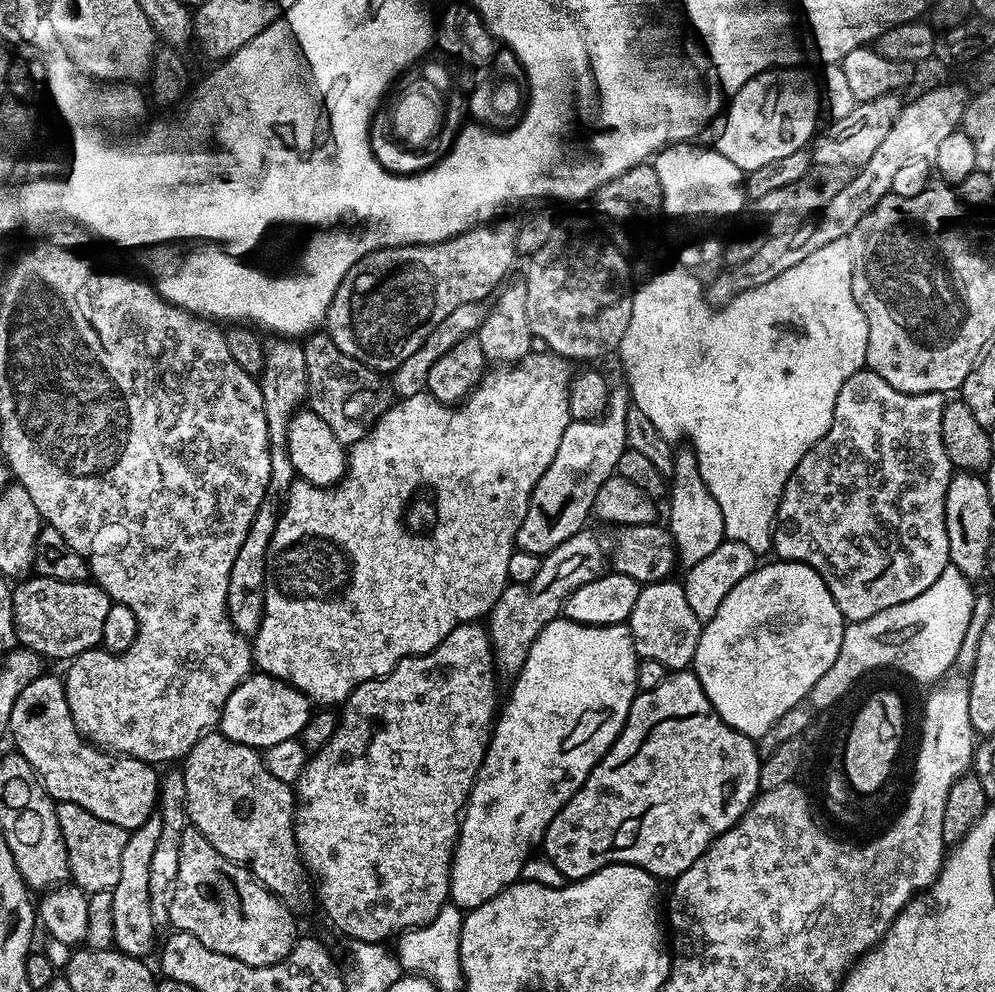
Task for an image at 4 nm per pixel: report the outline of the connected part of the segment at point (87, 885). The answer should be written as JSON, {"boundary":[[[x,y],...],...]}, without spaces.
{"boundary":[[[56,804],[56,821],[62,838],[67,883],[82,889],[87,895],[111,891],[121,877],[122,852],[130,834],[115,825],[99,821],[79,806],[69,804]]]}

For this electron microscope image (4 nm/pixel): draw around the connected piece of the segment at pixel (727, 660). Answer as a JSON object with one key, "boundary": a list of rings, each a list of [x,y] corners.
{"boundary":[[[777,559],[775,563],[761,563],[753,568],[750,574],[746,574],[746,578],[742,578],[742,582],[738,582],[738,586],[734,586],[734,590],[730,590],[730,594],[726,594],[722,606],[718,606],[718,614],[714,614],[714,618],[707,620],[701,627],[698,650],[691,663],[698,682],[702,682],[702,690],[706,690],[706,698],[710,698],[717,714],[734,730],[738,730],[750,738],[766,734],[766,730],[770,730],[770,726],[774,726],[774,722],[778,722],[778,718],[782,718],[782,714],[786,714],[786,710],[801,707],[807,701],[814,682],[818,682],[818,678],[822,678],[822,674],[826,674],[826,670],[830,670],[830,666],[834,666],[834,658],[838,658],[838,650],[842,650],[842,638],[846,627],[844,615],[838,610],[826,582],[813,568],[793,560]]]}

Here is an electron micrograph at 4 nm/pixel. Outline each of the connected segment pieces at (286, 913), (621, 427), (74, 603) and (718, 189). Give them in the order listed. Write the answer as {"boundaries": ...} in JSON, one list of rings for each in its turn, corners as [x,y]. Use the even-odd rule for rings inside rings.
{"boundaries":[[[[188,826],[182,834],[182,842],[179,847],[178,866],[174,869],[172,880],[172,889],[168,892],[168,912],[166,908],[166,916],[172,919],[171,927],[178,932],[185,932],[186,934],[194,934],[194,938],[198,938],[198,942],[202,942],[202,946],[206,946],[210,950],[214,950],[214,954],[222,954],[229,956],[234,962],[244,964],[247,968],[259,968],[261,970],[266,968],[281,968],[283,964],[288,964],[289,961],[296,956],[297,952],[302,946],[302,939],[300,940],[300,924],[302,928],[301,917],[290,907],[286,906],[279,898],[274,890],[270,890],[268,886],[263,884],[253,872],[246,870],[246,866],[238,866],[238,862],[234,862],[230,858],[226,858],[226,854],[219,852],[212,843],[206,838],[206,834],[202,834],[202,830]]],[[[613,387],[608,393],[608,405],[599,420],[572,420],[562,434],[558,454],[554,462],[546,466],[546,474],[538,478],[532,496],[528,499],[526,518],[518,526],[516,547],[543,558],[554,546],[562,546],[566,538],[578,534],[592,516],[594,498],[602,482],[614,475],[618,458],[628,447],[626,438],[626,414],[630,405],[627,387]]],[[[29,575],[21,579],[12,590],[14,606],[14,626],[16,638],[21,648],[37,652],[42,658],[71,662],[83,652],[93,651],[101,643],[106,614],[109,613],[113,600],[94,582],[58,582],[54,578]]],[[[685,142],[682,144],[670,144],[667,148],[661,148],[651,161],[651,166],[658,174],[658,182],[662,182],[662,194],[664,195],[664,216],[672,219],[678,227],[684,231],[684,240],[680,244],[678,259],[688,269],[699,270],[703,264],[712,264],[719,261],[722,256],[722,240],[712,236],[716,232],[716,227],[723,220],[728,220],[731,216],[736,216],[746,205],[746,193],[744,191],[744,181],[746,174],[730,158],[722,158],[715,147],[703,148],[700,142]]]]}

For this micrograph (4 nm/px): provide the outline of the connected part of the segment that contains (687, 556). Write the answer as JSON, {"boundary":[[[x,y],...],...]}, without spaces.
{"boundary":[[[680,446],[675,449],[673,458],[673,474],[670,477],[670,495],[667,497],[668,520],[666,527],[671,532],[676,546],[676,559],[685,569],[692,568],[702,558],[708,557],[713,550],[718,550],[718,546],[724,539],[724,523],[722,522],[722,509],[718,507],[718,501],[714,494],[710,494],[710,489],[706,487],[706,482],[702,482],[702,470],[698,470],[698,458],[690,446]]]}

